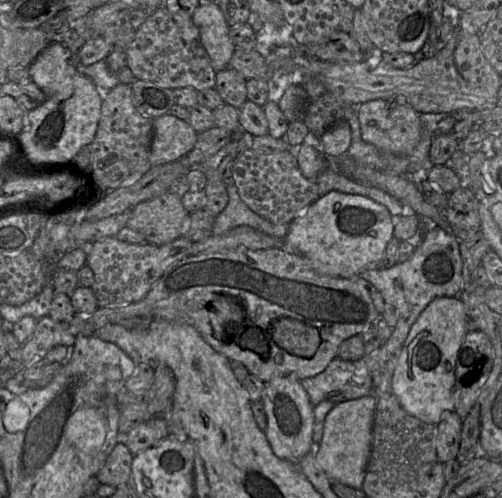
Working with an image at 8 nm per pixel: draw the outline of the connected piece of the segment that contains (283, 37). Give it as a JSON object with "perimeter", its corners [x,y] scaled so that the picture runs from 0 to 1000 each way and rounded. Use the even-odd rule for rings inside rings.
{"perimeter":[[[568,40],[560,50],[528,44],[518,62],[510,66],[506,100],[530,116],[544,98],[560,92],[596,96],[604,90],[594,88],[586,78],[582,54]]]}

